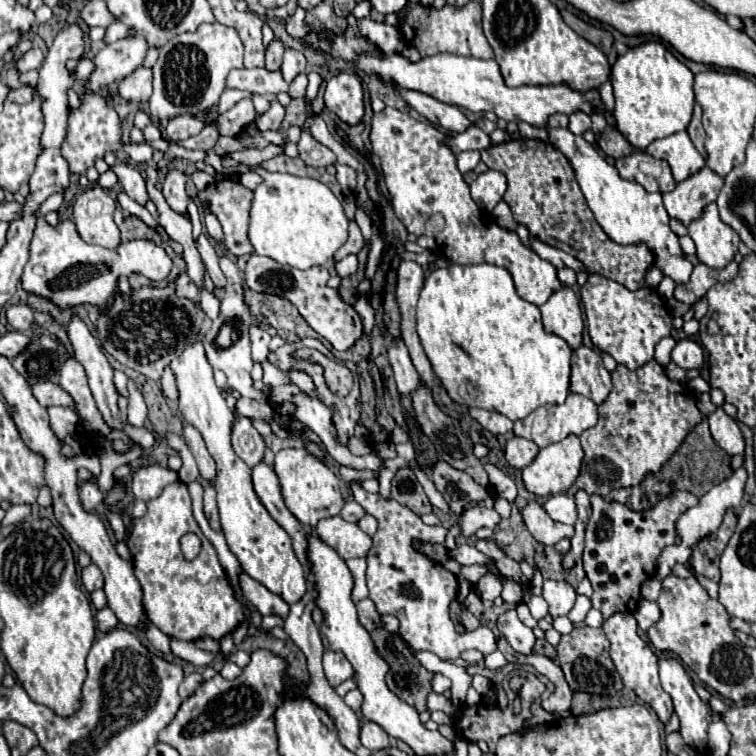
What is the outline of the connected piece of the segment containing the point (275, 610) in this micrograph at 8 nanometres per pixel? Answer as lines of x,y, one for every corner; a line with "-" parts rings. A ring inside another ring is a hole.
246,573
240,575
240,585
244,591
244,597
256,607
256,611
260,615
278,615
282,619
288,617
290,607
286,601
282,601
278,595
274,595
272,591
268,591
262,583
254,581
252,577
248,577

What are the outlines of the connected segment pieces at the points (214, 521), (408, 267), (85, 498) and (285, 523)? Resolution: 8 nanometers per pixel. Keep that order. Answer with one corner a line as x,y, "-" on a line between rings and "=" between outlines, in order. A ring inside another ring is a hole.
206,485
204,489
204,513
214,531
220,531
220,517
218,517
218,507
216,507
216,489
212,485
=
402,261
398,269
398,305
402,311
402,341
406,343
410,359
416,371
420,373
422,381
426,385
432,385
434,371
416,333
416,303
422,285
424,285
424,273
420,265
414,261
=
94,481
82,483
82,487
80,487
80,501
82,501
86,511
94,511
96,507
100,507
102,499
104,499
104,493
100,491
98,483
94,483
=
258,463
256,467
252,467
252,483
254,483
254,491
256,491
258,499
262,501
262,505
278,521
278,525
292,537
294,551
296,551
300,563
304,563
308,567
302,525
300,525
300,521
296,521
296,517
292,517
292,513
284,505
280,485
278,485
278,477
276,477
274,469
268,467
266,463

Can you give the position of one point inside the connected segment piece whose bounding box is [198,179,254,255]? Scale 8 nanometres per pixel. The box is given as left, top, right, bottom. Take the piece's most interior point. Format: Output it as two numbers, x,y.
230,202

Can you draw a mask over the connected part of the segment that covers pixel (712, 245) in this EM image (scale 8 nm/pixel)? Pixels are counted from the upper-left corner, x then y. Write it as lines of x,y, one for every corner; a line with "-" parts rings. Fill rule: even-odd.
714,203
704,209
700,219
688,225
688,235
696,243
698,259
712,269
724,269
738,253
740,237
732,227
720,221

